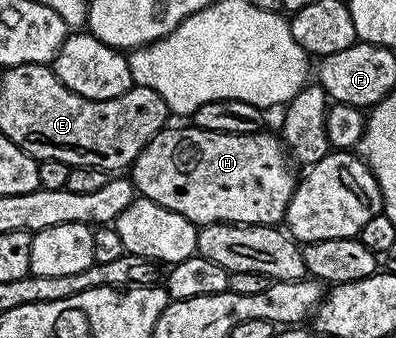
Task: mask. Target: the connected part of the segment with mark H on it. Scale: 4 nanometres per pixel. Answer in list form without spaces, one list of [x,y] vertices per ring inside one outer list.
[[[191,125],[185,127],[165,126],[164,130],[158,132],[147,145],[138,153],[138,157],[133,161],[130,168],[130,178],[132,186],[143,198],[150,201],[158,201],[158,205],[166,205],[166,209],[174,209],[174,213],[182,213],[182,217],[186,217],[197,225],[205,223],[231,223],[233,225],[276,225],[281,222],[286,213],[286,209],[290,205],[290,197],[296,191],[297,180],[292,179],[292,171],[288,168],[290,164],[289,156],[286,154],[286,148],[275,134],[268,135],[267,130],[255,131],[252,135],[235,135],[234,133],[214,133],[206,129],[198,129]]]

